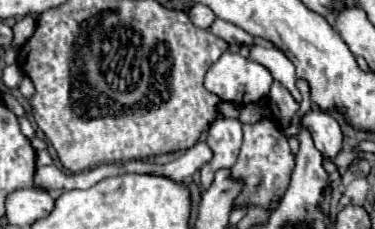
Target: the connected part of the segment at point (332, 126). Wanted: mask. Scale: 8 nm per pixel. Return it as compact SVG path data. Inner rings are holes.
M312 111L302 117L304 127L310 131L316 149L324 159L334 159L342 149L342 131L338 121L326 111Z

